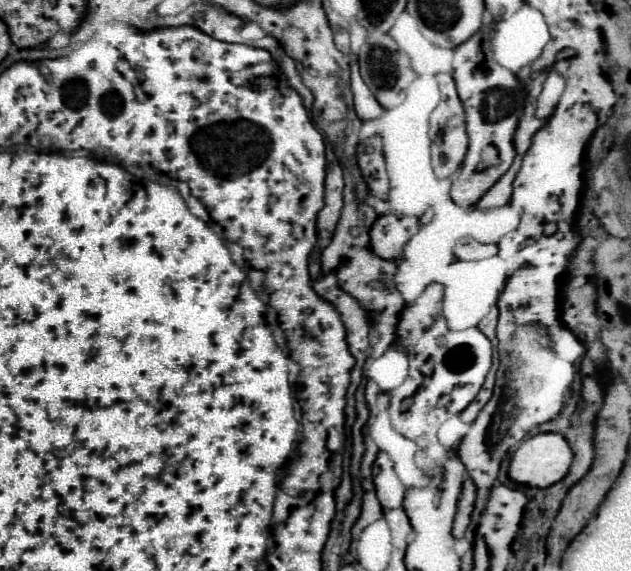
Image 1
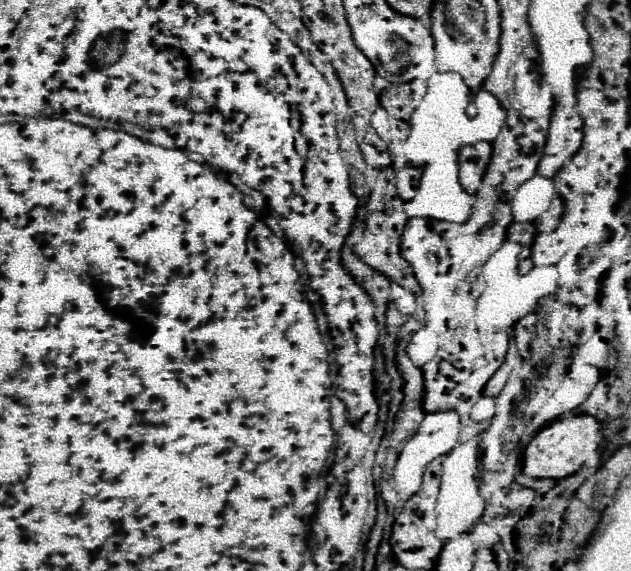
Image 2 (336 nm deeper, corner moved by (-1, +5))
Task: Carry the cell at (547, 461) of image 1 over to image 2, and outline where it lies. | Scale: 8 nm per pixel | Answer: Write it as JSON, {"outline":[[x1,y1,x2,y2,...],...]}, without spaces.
{"outline":[[587,414,561,418,561,420,547,424,525,448,521,470,533,478,555,478,555,480,575,474,581,466,597,460,599,430,601,430,599,418,587,416]]}

